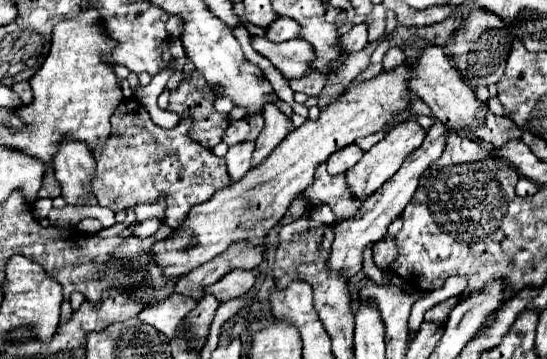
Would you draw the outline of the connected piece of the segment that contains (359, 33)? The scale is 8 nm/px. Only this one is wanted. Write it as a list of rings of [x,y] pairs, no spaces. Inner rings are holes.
[[[358,23],[354,25],[352,29],[348,29],[342,37],[342,47],[346,53],[354,53],[354,51],[360,51],[366,43],[368,43],[368,27],[364,23]]]

